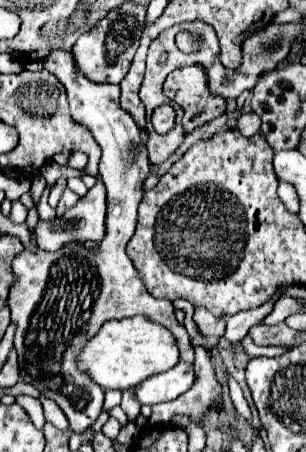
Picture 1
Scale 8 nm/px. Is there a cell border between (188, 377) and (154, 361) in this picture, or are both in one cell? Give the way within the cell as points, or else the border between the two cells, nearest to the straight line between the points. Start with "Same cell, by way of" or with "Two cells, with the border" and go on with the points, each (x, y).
Two cells, with the border (140, 385), (146, 379), (151, 379), (154, 375), (159, 375), (164, 371), (168, 371), (168, 369), (172, 369), (181, 360)

